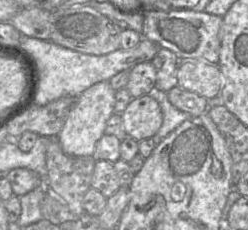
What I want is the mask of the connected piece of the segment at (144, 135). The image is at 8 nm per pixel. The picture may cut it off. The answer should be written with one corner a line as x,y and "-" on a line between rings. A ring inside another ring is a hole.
150,94
132,98
121,118
126,136
137,142
152,138
163,123
161,107

